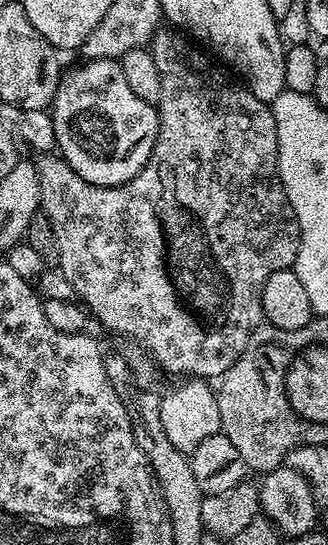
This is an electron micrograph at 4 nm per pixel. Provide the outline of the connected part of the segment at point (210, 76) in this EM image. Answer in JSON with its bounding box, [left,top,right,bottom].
[35,29,300,381]

